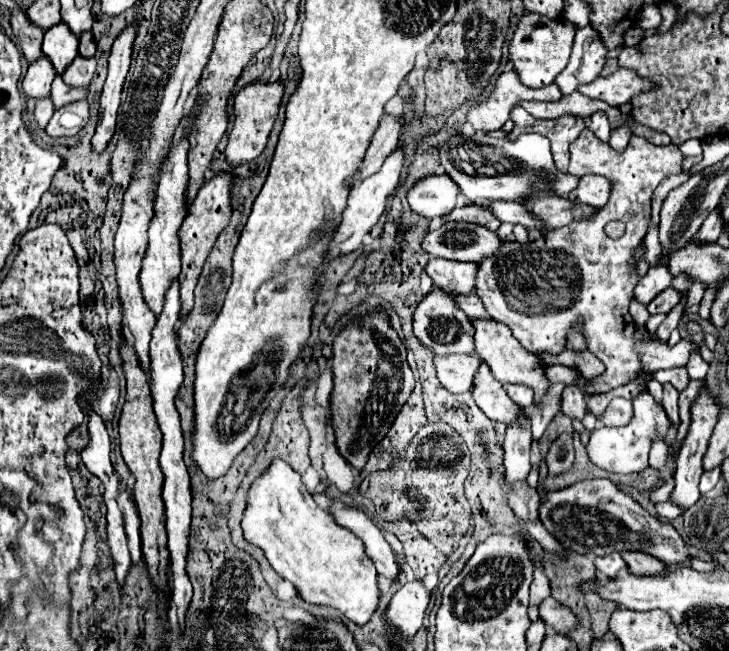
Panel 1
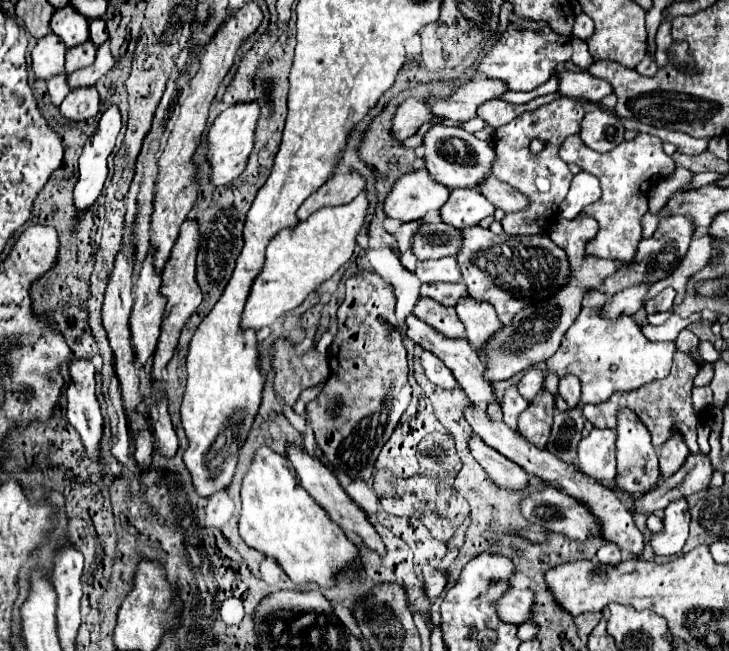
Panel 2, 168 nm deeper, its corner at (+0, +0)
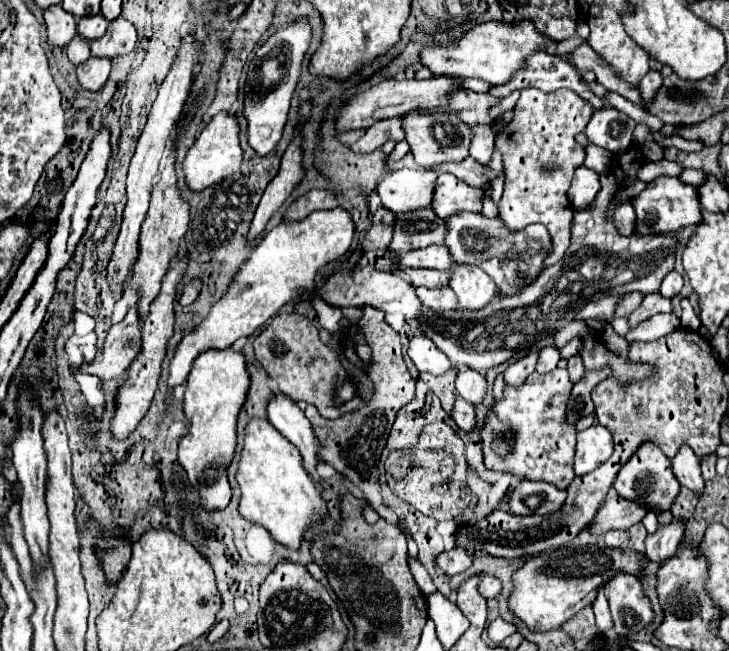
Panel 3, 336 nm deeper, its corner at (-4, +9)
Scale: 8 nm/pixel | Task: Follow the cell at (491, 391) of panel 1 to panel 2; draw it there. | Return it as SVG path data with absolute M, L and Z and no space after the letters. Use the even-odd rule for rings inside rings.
M414 314L406 316L406 336L408 336L410 340L414 340L416 344L420 344L422 348L430 350L434 356L438 356L438 358L452 370L452 374L454 374L458 386L466 392L466 396L468 396L474 404L486 408L490 402L494 402L492 384L486 382L486 380L482 378L482 374L484 374L484 364L480 362L478 352L468 344L466 338L464 338L464 340L452 340L452 338L446 338L444 334L436 332L430 324L424 324L424 320L416 318Z

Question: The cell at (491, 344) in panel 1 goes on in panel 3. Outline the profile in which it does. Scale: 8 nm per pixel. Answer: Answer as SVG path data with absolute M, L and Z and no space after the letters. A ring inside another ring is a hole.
M456 267L450 289L458 297L458 307L468 311L486 307L496 295L496 285L478 267Z

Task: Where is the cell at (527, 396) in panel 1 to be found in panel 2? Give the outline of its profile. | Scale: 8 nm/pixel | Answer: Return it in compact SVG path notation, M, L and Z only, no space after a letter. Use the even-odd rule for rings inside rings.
M528 368L522 376L522 380L518 382L518 390L530 402L538 394L542 384L544 384L544 372L540 368Z

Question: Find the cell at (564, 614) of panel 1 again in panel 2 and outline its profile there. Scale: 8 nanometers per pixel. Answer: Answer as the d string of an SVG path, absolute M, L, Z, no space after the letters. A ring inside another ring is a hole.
M510 588L504 592L504 596L496 602L496 614L500 620L510 624L522 624L530 620L530 606L532 606L534 594L530 590L518 590Z

